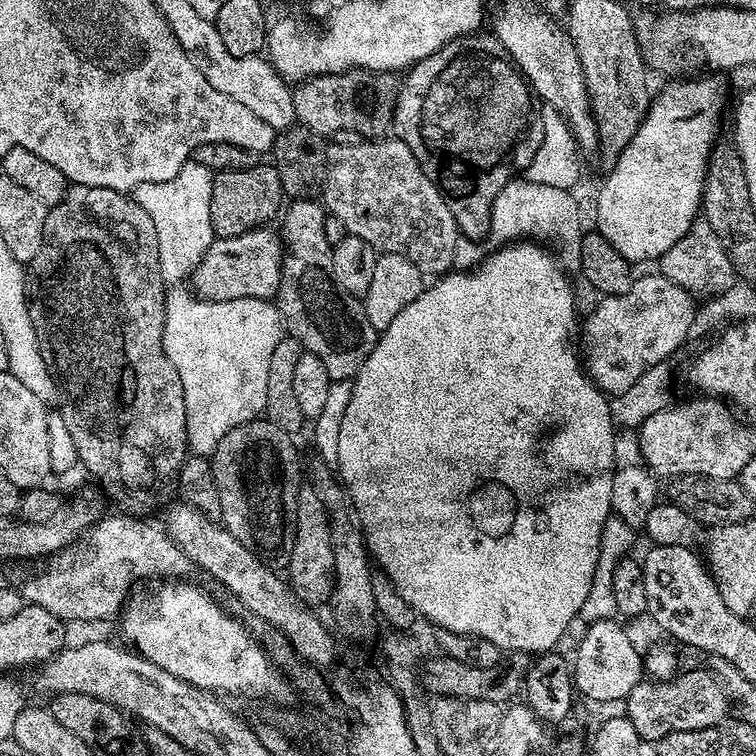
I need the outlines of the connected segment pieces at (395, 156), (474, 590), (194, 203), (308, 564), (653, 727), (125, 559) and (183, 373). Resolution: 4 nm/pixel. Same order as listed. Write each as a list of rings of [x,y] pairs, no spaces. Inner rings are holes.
[[[364,138],[360,144],[340,144],[330,152],[328,176],[324,179],[322,203],[334,218],[339,218],[346,226],[349,236],[362,238],[376,249],[377,253],[402,254],[410,258],[414,266],[428,278],[440,278],[454,265],[456,245],[462,239],[462,233],[456,227],[454,214],[446,206],[444,195],[426,178],[418,158],[399,138]]]
[[[512,242],[507,246],[497,247],[491,254],[471,270],[452,270],[443,278],[429,283],[406,310],[402,310],[386,326],[386,330],[376,338],[374,350],[366,358],[366,362],[352,380],[352,397],[350,406],[346,406],[346,415],[342,417],[342,427],[338,433],[338,469],[339,479],[342,481],[349,501],[358,517],[358,523],[364,534],[364,542],[373,561],[378,563],[379,571],[384,572],[392,580],[396,592],[412,607],[417,617],[429,620],[429,625],[454,630],[458,634],[474,634],[478,638],[486,638],[500,648],[501,653],[527,652],[529,654],[543,654],[553,651],[556,643],[564,636],[564,631],[572,624],[572,619],[583,613],[586,594],[590,594],[590,586],[594,582],[594,570],[598,566],[598,550],[602,542],[602,526],[606,526],[606,518],[613,515],[612,495],[614,494],[614,442],[618,435],[618,428],[612,423],[609,397],[594,383],[582,363],[581,353],[572,343],[578,340],[578,320],[576,324],[576,296],[572,293],[572,284],[564,277],[565,269],[555,255],[552,256],[543,248],[540,242]]]
[[[187,163],[166,182],[142,182],[134,189],[134,198],[154,222],[158,234],[158,258],[165,285],[180,284],[191,277],[192,271],[212,244],[214,233],[210,222],[210,190],[214,173],[206,166]]]
[[[311,486],[301,487],[296,503],[296,529],[294,530],[294,542],[288,552],[286,563],[286,583],[297,600],[305,606],[314,604],[328,604],[334,591],[334,550],[330,546],[331,524],[328,523],[328,511]]]
[[[701,666],[685,676],[655,680],[641,679],[639,684],[630,690],[626,698],[626,715],[634,724],[641,741],[655,742],[666,738],[666,734],[674,734],[678,730],[706,730],[729,719],[730,701],[720,681],[707,667]]]
[[[108,516],[105,518],[97,519],[96,523],[92,527],[85,530],[80,536],[76,537],[71,544],[66,548],[60,549],[58,552],[52,553],[47,557],[44,569],[41,570],[37,576],[32,576],[24,585],[19,585],[19,592],[24,595],[25,601],[30,604],[37,604],[42,606],[42,610],[50,610],[50,614],[54,614],[62,621],[71,622],[71,620],[108,620],[112,615],[115,617],[117,613],[123,609],[126,601],[130,596],[130,587],[128,588],[128,580],[136,580],[139,576],[164,576],[160,578],[184,578],[187,577],[188,571],[193,571],[194,565],[189,560],[188,555],[181,550],[178,545],[173,542],[168,533],[164,531],[163,527],[159,523],[151,524],[148,520],[135,520],[132,516]]]
[[[187,287],[180,288],[176,292],[176,352],[174,359],[178,378],[182,378],[182,390],[184,391],[184,401],[186,402],[186,414],[188,415],[188,443],[187,447],[197,456],[211,457],[212,452],[234,430],[234,426],[245,424],[248,420],[255,420],[265,411],[267,406],[267,378],[269,377],[270,358],[274,354],[274,346],[278,346],[282,335],[282,321],[280,309],[276,307],[272,300],[262,300],[259,302],[217,302],[214,300],[201,300],[199,296],[193,294]]]

